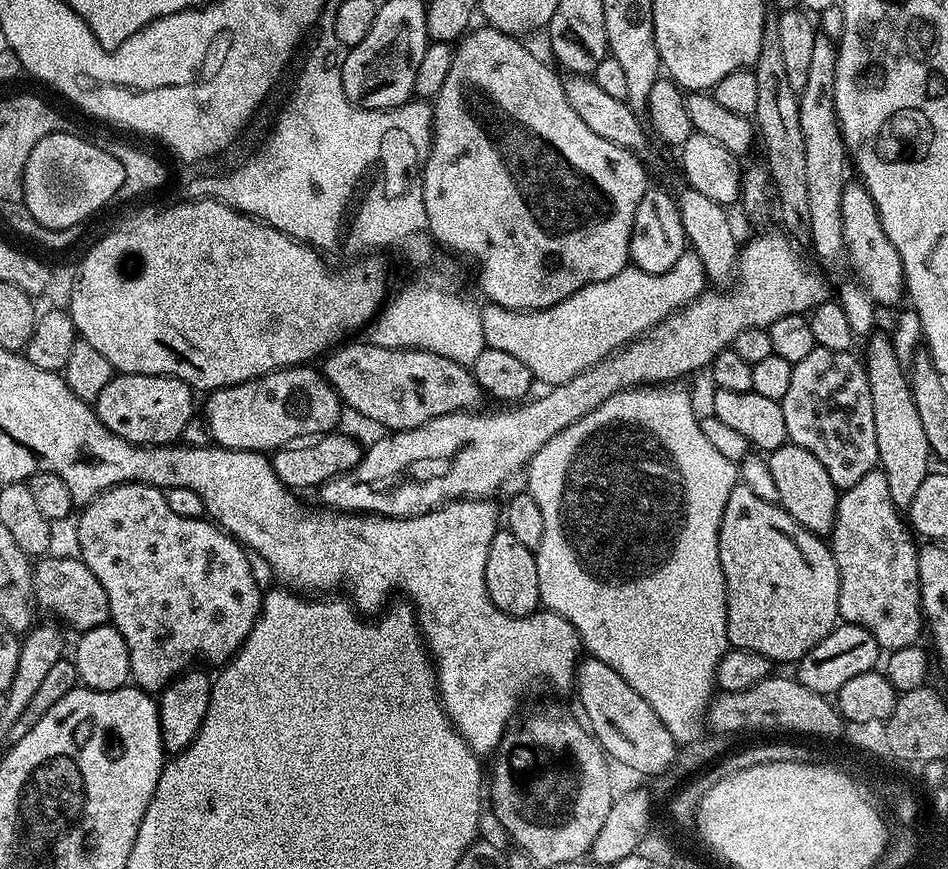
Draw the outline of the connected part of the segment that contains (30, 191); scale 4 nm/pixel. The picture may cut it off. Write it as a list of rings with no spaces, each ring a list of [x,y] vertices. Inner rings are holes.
[[[61,130],[46,134],[30,150],[30,158],[24,167],[24,195],[22,201],[29,208],[30,213],[43,227],[50,227],[55,231],[66,231],[68,228],[79,229],[80,223],[87,216],[95,214],[99,208],[104,208],[125,187],[125,175],[121,162],[100,148],[99,143],[91,144],[72,132]]]

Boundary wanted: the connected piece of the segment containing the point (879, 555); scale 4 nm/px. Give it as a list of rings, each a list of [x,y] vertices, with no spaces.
[[[900,544],[900,552],[847,552],[842,546],[835,549],[835,564],[840,574],[837,607],[844,608],[847,621],[867,629],[881,649],[900,651],[915,641],[914,629],[922,616],[917,556],[914,544]]]

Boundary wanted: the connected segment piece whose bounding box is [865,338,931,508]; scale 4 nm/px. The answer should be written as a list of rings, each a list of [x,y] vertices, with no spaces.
[[[884,338],[880,348],[872,348],[866,356],[865,374],[870,386],[871,402],[874,407],[875,437],[878,441],[878,464],[880,470],[884,472],[886,480],[886,496],[898,508],[906,508],[915,496],[916,490],[920,488],[926,475],[930,472],[928,460],[931,457],[929,440],[926,438],[925,431],[922,429],[921,418],[918,417],[917,406],[913,400],[912,387],[906,374],[900,370],[902,362],[897,359],[896,352],[892,349],[891,339]]]

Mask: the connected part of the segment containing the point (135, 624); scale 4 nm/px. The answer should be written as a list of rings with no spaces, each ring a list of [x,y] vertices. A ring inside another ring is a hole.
[[[118,484],[83,505],[76,524],[79,559],[102,582],[110,606],[110,623],[122,634],[130,654],[131,683],[160,690],[189,667],[195,656],[223,661],[231,657],[260,616],[262,588],[256,585],[249,553],[211,519],[174,514],[164,492],[153,484]]]

